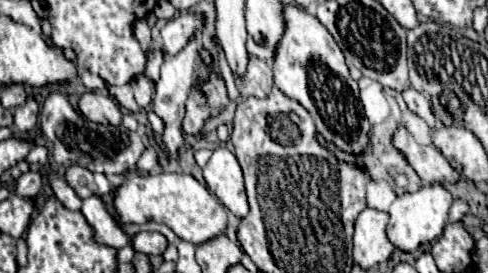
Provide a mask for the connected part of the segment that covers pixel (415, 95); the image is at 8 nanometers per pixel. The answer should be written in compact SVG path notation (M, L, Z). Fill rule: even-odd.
M409 86L409 88L405 88L401 94L403 94L403 100L407 102L407 106L409 106L411 112L415 112L417 116L421 116L431 128L437 126L437 120L435 120L433 112L431 112L431 106L429 106L429 102L425 100L425 96L423 96L421 92L417 92L415 88Z

